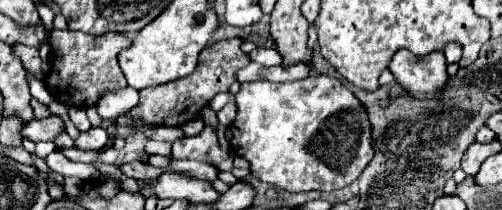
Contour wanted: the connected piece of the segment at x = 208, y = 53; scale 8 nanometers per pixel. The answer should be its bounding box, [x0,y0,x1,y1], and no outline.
[128,39,250,127]

